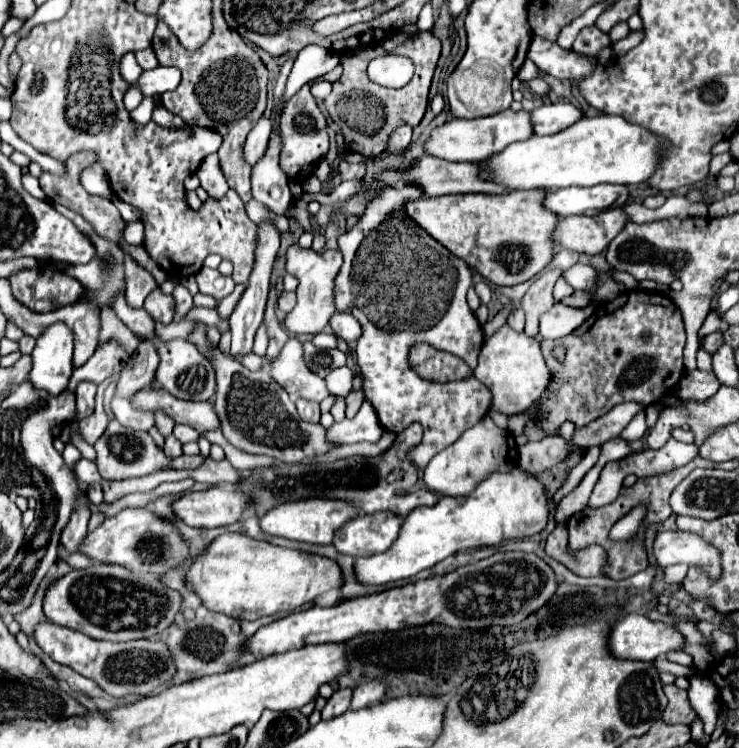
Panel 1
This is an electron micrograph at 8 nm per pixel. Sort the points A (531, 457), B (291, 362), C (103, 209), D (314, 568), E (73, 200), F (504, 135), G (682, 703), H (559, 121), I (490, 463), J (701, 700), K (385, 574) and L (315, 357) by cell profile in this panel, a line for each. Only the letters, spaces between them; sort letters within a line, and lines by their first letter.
A
B
C E
D
F
G
H
I
J
K
L

